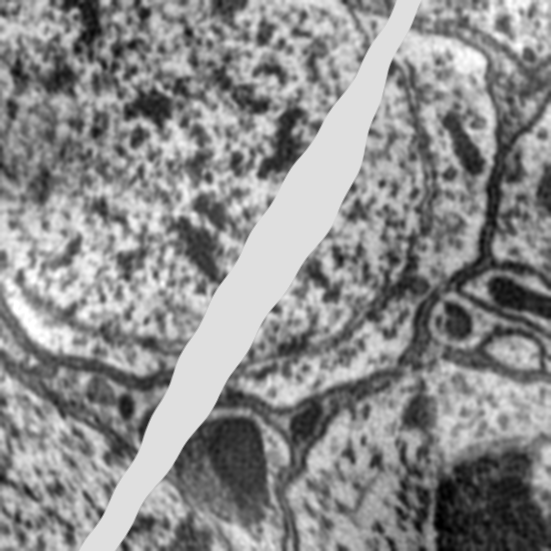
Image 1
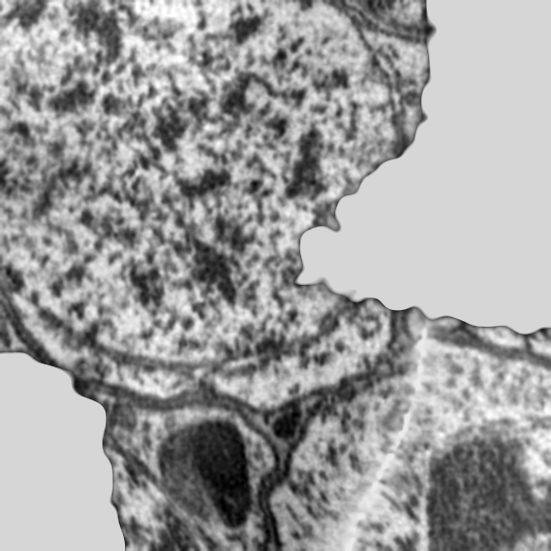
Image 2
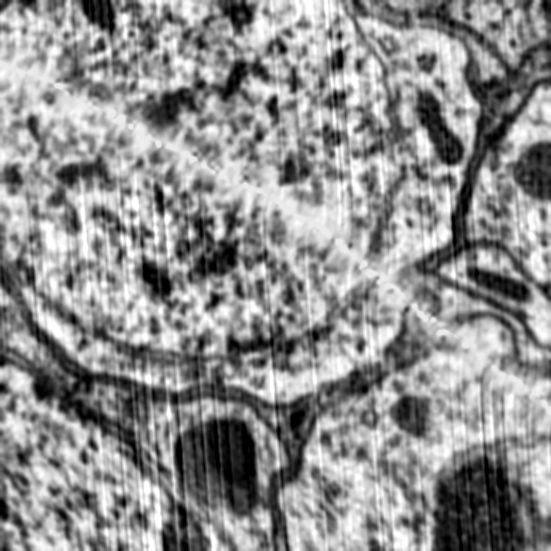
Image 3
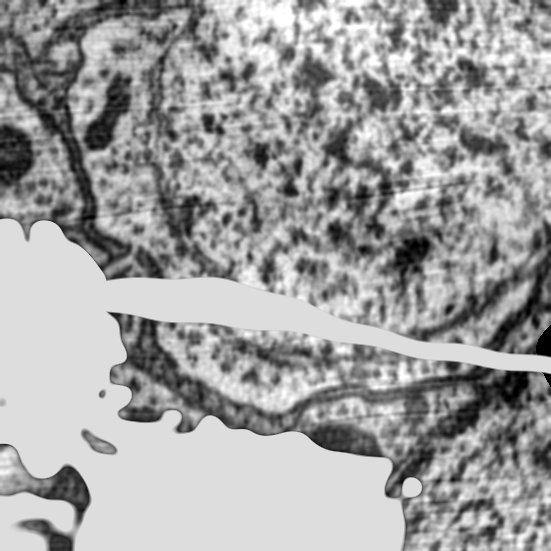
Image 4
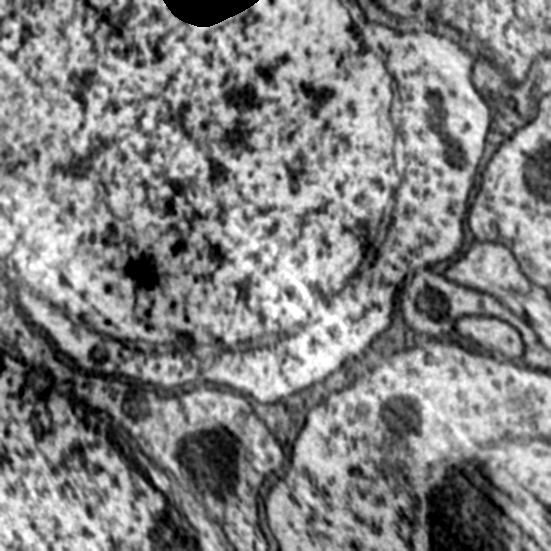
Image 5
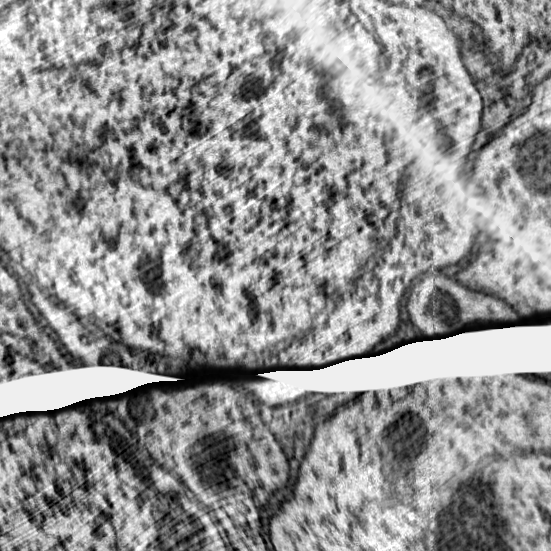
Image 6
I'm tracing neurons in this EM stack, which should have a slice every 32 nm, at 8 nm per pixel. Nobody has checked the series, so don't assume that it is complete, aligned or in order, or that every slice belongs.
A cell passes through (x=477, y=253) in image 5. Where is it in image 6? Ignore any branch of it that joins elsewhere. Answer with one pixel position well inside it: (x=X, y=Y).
(x=499, y=270)

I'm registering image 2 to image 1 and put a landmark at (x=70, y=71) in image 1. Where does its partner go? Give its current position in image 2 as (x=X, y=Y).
(x=85, y=92)

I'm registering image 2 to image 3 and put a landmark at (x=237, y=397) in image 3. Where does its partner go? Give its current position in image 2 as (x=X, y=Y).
(x=226, y=403)

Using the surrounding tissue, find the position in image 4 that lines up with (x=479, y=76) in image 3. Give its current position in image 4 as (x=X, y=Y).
(x=67, y=61)

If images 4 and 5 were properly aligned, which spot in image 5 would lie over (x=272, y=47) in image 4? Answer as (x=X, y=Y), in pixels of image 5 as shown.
(x=282, y=65)

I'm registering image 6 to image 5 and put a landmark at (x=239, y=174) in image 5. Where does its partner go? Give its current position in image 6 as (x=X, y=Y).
(x=247, y=166)

